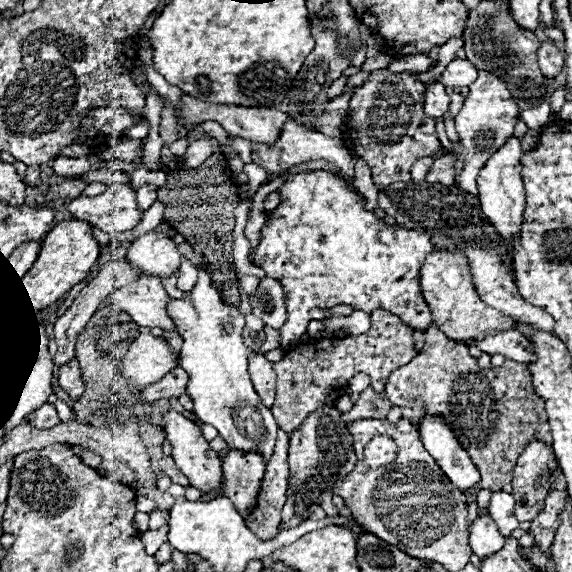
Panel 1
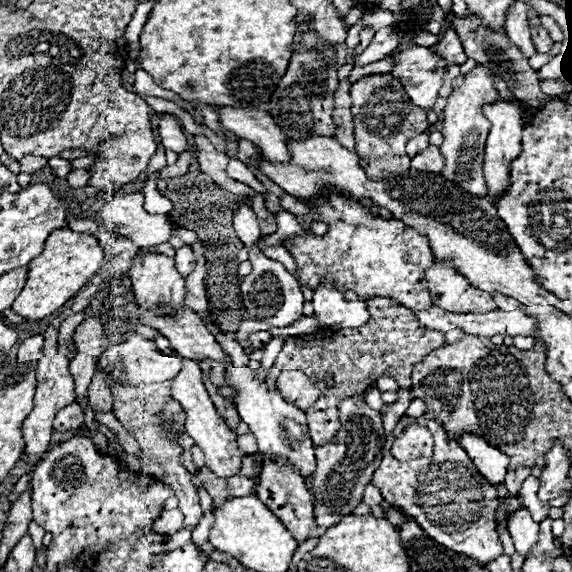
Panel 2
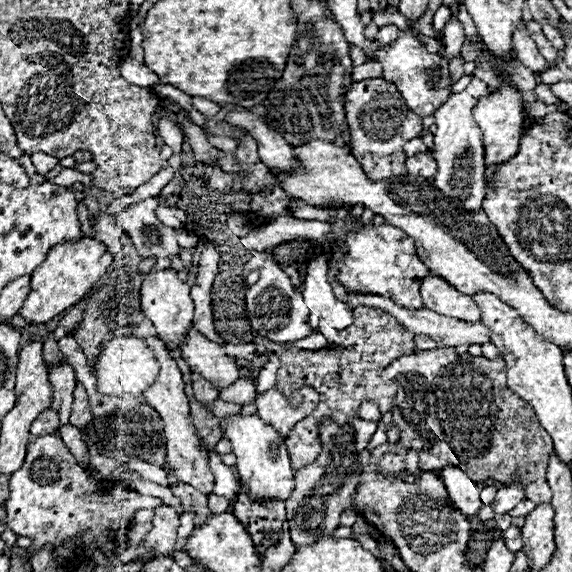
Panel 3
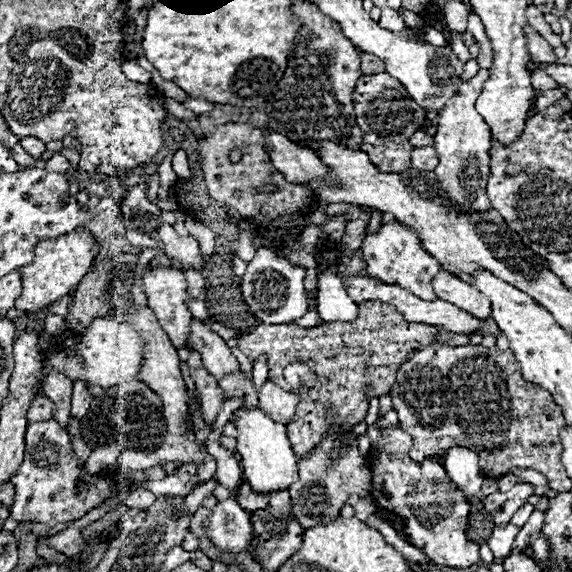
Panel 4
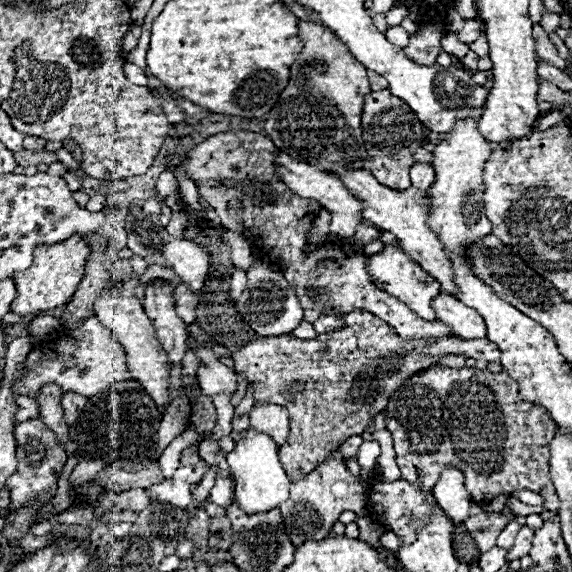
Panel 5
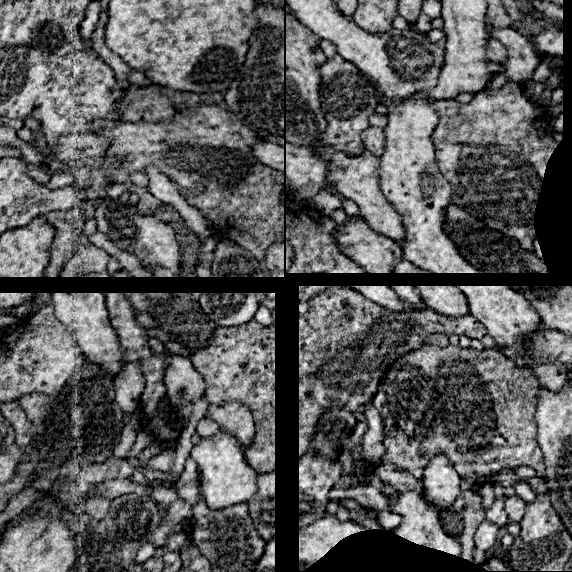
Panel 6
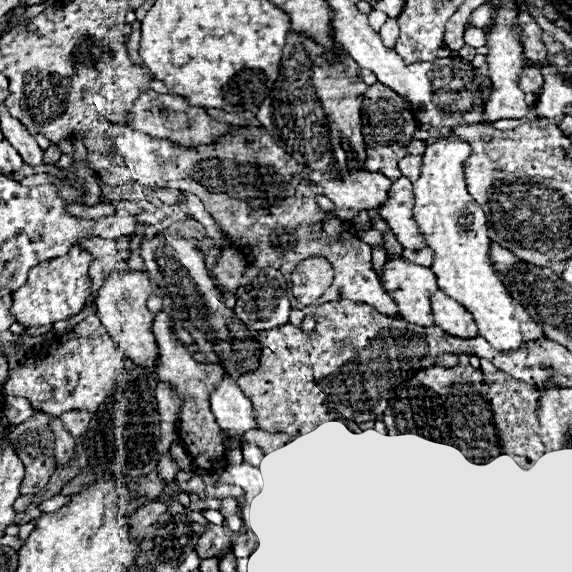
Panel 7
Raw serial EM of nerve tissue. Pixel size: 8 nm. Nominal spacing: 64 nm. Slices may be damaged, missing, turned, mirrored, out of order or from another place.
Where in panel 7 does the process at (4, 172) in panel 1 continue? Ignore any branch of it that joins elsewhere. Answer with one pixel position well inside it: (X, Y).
(6, 159)

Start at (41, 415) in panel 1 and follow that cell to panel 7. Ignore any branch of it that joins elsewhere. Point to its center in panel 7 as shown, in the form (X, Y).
(17, 410)

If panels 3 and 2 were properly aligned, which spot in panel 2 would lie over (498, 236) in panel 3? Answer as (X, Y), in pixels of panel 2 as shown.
(505, 228)

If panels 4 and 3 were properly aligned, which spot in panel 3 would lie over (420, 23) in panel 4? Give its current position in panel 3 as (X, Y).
(418, 32)

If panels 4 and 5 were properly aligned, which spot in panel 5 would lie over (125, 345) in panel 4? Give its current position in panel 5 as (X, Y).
(120, 351)

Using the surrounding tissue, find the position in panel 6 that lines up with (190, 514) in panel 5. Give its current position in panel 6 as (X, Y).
(157, 506)

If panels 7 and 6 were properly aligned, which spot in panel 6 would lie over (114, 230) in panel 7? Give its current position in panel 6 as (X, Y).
(72, 201)

